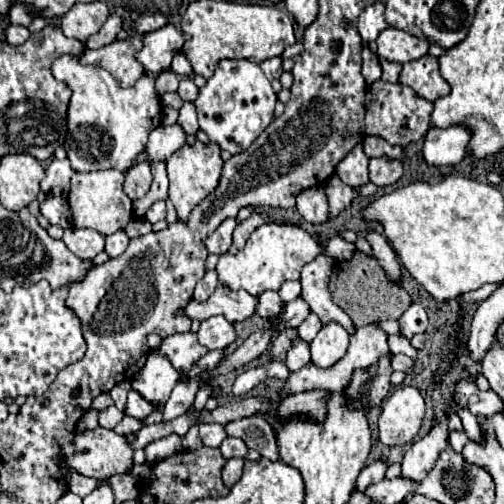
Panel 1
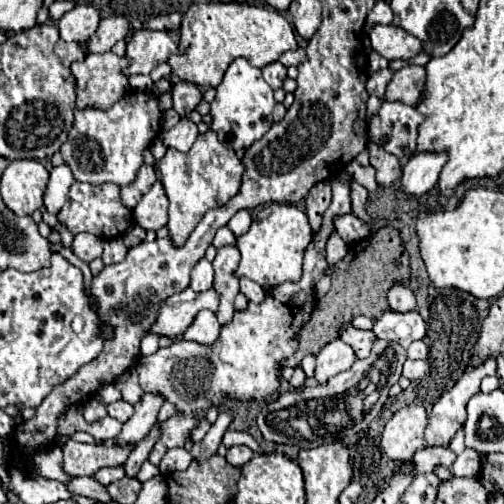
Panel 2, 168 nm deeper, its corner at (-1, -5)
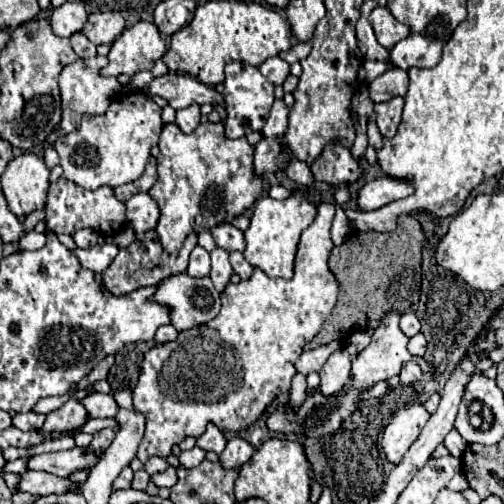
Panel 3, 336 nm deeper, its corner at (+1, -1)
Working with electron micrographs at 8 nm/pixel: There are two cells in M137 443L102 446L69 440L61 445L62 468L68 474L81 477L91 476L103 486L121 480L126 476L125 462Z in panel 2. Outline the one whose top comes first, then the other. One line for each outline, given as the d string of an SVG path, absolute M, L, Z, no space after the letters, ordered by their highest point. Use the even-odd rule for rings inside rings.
M68 439L61 445L62 468L75 477L91 476L94 471L103 467L125 465L136 445L137 443L116 443L111 446L102 446Z
M118 465L114 467L103 467L94 471L94 474L91 475L91 478L95 482L100 482L103 486L116 482L116 480L121 480L126 476L125 465Z

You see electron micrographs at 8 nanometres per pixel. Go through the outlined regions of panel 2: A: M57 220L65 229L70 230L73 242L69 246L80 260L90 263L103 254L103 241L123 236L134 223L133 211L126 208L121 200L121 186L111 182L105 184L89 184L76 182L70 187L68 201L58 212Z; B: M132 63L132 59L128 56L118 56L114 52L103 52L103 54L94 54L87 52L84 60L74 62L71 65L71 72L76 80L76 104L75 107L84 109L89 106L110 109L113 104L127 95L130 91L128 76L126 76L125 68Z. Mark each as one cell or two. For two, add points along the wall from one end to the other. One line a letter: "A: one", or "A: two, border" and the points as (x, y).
A: two, border (73, 235), (75, 233), (88, 232), (97, 235), (103, 240)
B: one

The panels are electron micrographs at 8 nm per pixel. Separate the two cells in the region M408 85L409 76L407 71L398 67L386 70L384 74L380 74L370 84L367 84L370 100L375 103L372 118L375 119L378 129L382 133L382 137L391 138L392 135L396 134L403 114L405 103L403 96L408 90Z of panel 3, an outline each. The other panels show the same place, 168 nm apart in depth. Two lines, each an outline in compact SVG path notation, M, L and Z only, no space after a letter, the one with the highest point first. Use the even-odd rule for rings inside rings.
M393 67L367 84L368 95L375 104L388 102L396 96L403 97L408 90L408 85L407 71Z
M396 96L388 102L374 105L372 118L375 119L382 137L391 138L396 134L401 122L404 103L403 97Z

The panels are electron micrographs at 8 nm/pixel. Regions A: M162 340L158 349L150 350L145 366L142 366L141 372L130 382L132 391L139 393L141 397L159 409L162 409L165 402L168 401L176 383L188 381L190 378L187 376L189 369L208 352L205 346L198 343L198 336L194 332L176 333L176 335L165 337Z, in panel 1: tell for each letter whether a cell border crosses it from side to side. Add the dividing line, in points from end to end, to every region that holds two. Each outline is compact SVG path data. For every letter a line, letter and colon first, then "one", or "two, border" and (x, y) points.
A: two, border (155, 352), (164, 356), (176, 370), (178, 381)

